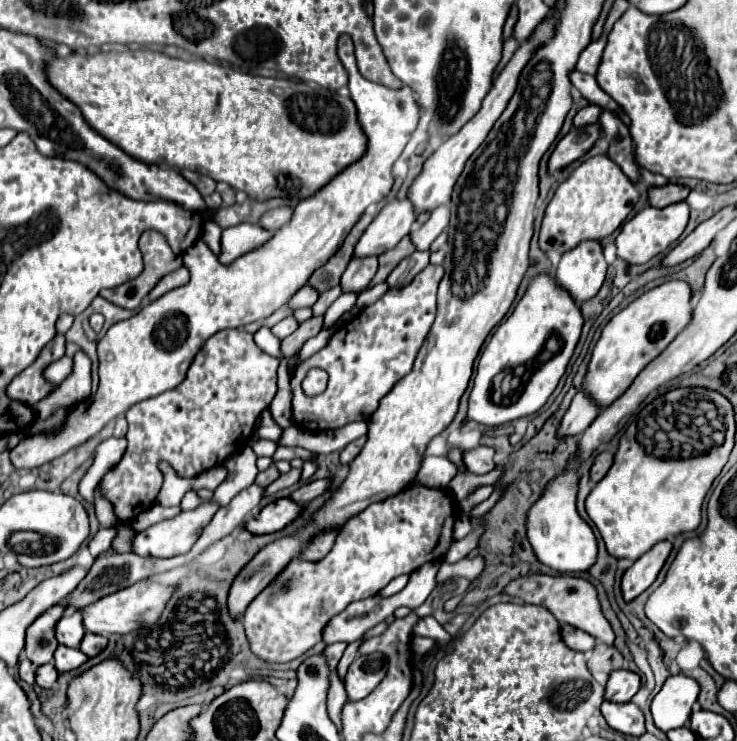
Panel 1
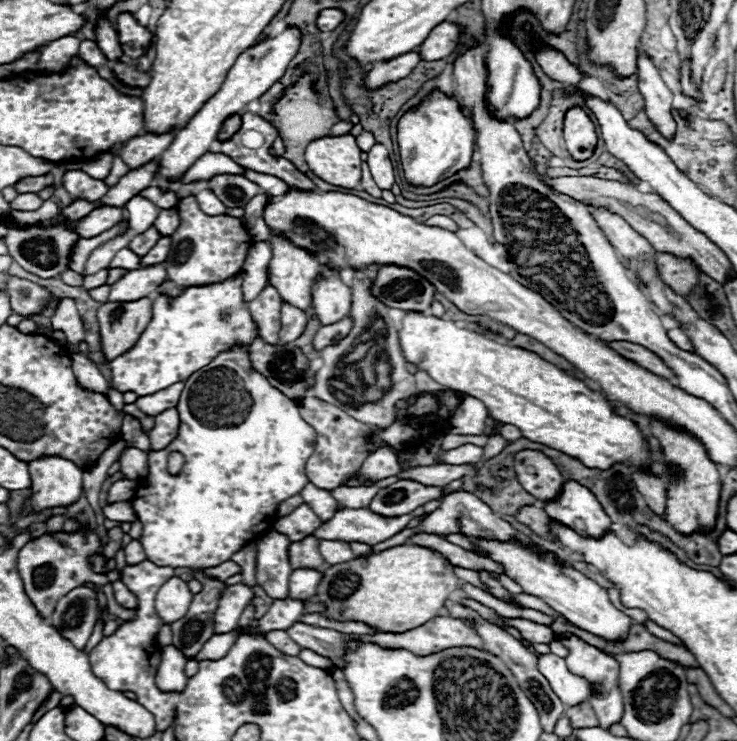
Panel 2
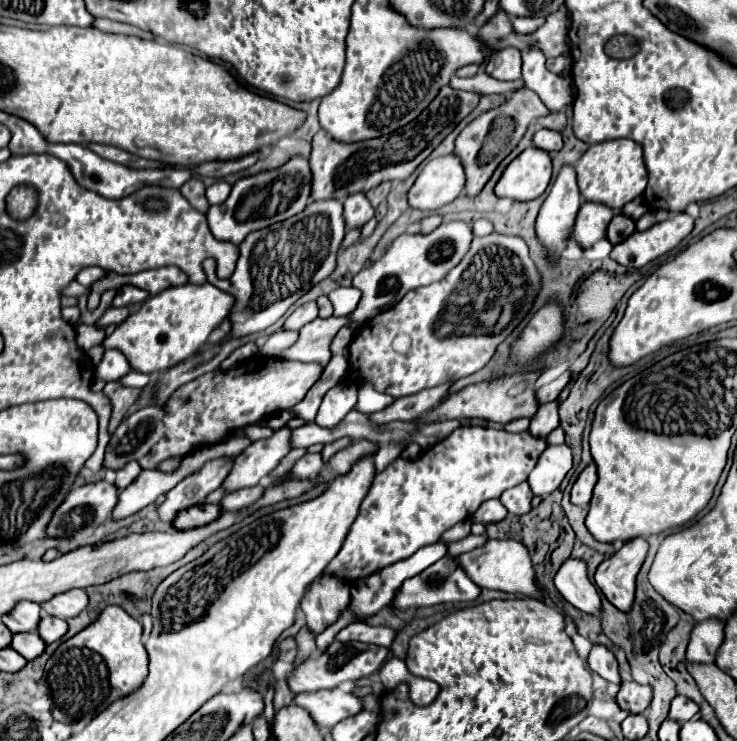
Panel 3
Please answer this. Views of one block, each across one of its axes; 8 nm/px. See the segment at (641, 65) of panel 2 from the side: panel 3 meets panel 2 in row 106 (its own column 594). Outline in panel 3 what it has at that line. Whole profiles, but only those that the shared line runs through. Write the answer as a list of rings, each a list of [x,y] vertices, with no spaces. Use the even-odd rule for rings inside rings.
[[[594,644],[588,656],[588,666],[592,672],[600,674],[604,680],[620,684],[620,672],[618,672],[618,662],[614,658],[614,654],[600,644]]]

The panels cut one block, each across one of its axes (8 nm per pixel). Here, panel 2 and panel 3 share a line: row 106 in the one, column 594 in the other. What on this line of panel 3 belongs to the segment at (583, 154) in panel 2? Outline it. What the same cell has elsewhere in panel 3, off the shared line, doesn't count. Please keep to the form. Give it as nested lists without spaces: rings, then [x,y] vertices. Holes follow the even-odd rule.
[[[634,538],[632,542],[624,542],[624,546],[610,558],[606,558],[594,572],[594,582],[602,590],[602,594],[608,598],[612,606],[616,606],[622,612],[628,612],[634,602],[634,590],[636,590],[636,574],[646,558],[648,542],[644,538]]]

